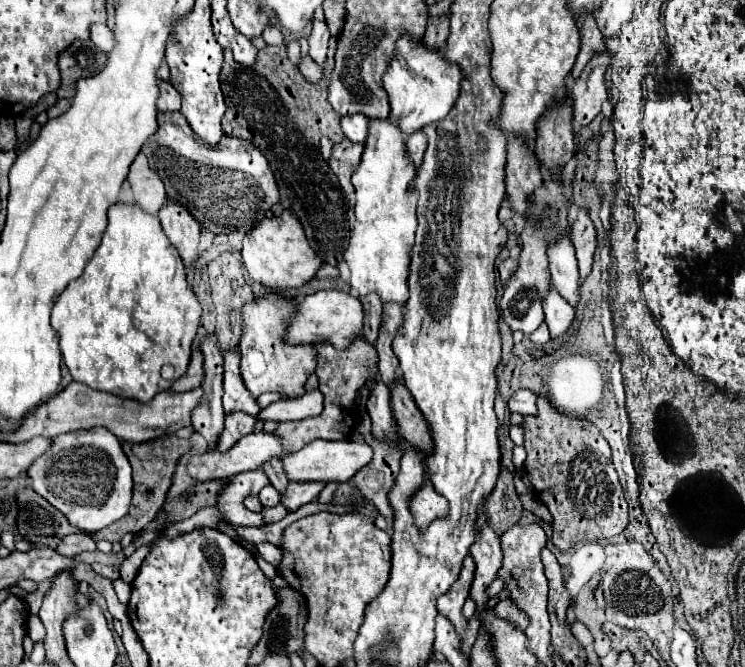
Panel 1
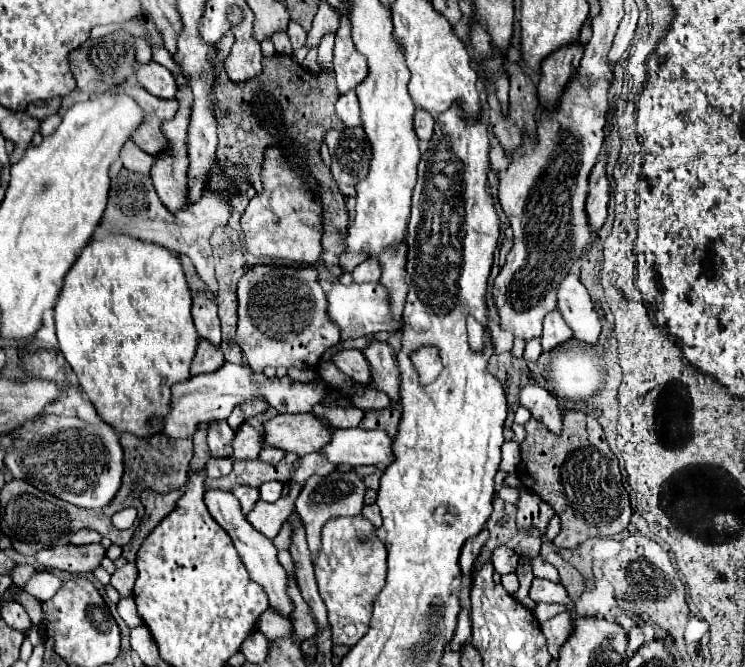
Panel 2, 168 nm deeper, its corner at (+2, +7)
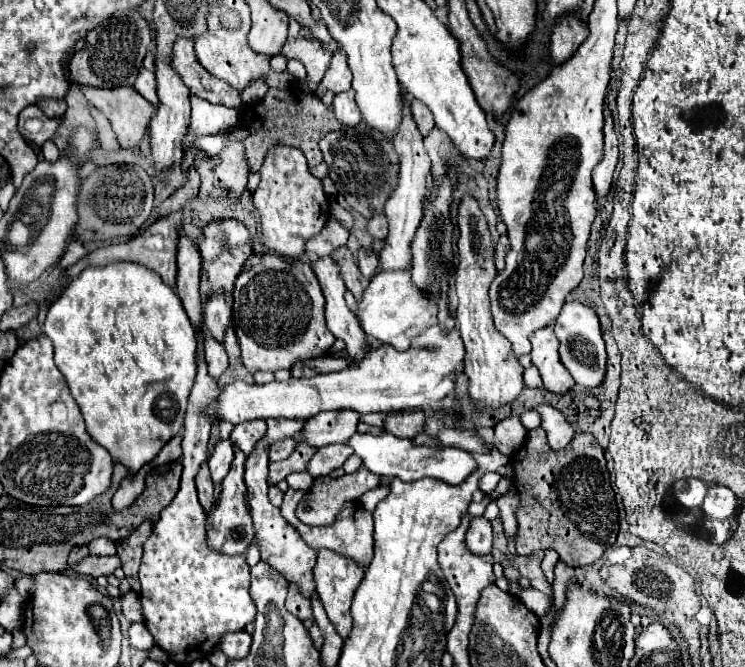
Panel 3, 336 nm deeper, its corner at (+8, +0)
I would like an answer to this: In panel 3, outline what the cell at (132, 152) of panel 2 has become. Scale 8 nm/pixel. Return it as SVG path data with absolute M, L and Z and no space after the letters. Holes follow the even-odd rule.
M89 107L89 113L93 115L93 119L95 119L95 123L97 123L97 133L99 133L99 141L101 141L101 145L103 145L107 151L117 149L119 143L117 143L115 133L113 133L109 121L105 119L105 115L103 115L99 109L95 109L95 107Z

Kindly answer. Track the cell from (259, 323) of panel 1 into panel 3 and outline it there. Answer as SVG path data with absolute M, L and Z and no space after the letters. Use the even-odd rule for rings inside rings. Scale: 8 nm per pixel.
M263 255L259 263L243 271L233 291L233 329L241 345L241 359L249 373L291 369L301 359L323 355L335 341L325 323L325 301L321 285L309 263L299 259L285 259L281 255Z

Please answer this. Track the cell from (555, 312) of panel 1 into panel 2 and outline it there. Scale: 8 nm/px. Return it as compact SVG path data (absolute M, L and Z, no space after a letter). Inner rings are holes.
M553 310L545 316L543 320L543 334L541 334L541 342L543 342L543 350L551 350L557 344L567 342L573 336L573 332L569 330L567 322L561 318L559 310Z

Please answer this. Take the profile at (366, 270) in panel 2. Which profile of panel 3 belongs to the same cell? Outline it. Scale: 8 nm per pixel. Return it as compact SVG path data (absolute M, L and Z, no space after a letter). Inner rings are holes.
M359 249L359 255L357 255L357 263L359 263L359 269L361 269L361 273L365 275L365 277L373 277L375 275L375 269L377 269L377 265L379 265L379 261L377 261L377 255L371 251L371 249Z

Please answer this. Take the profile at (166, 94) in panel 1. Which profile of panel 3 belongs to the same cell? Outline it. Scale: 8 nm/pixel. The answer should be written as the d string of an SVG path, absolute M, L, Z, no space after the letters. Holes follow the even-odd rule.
M143 69L143 71L139 73L139 77L137 77L137 81L135 81L133 87L135 87L137 93L139 93L141 97L145 97L151 105L157 105L159 99L157 99L157 81L155 81L155 73Z

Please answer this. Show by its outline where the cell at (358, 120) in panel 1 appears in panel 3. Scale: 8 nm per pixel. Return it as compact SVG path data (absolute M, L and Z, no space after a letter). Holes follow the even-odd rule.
M353 89L335 95L335 99L333 99L333 111L335 111L337 119L343 125L351 127L351 125L357 125L361 121L361 113L359 113L359 107L355 103L355 91Z

